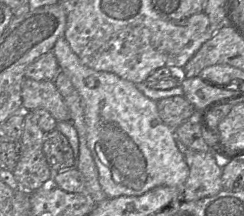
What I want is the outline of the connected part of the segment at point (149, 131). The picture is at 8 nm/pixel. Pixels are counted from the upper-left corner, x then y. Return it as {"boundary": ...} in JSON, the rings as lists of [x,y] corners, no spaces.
{"boundary":[[[64,36],[57,39],[52,51],[60,70],[69,77],[81,98],[87,125],[87,145],[98,169],[99,183],[107,198],[140,196],[158,186],[182,189],[189,176],[189,167],[176,144],[175,129],[167,126],[159,117],[157,102],[146,97],[134,83],[116,74],[96,71],[84,65]]]}

